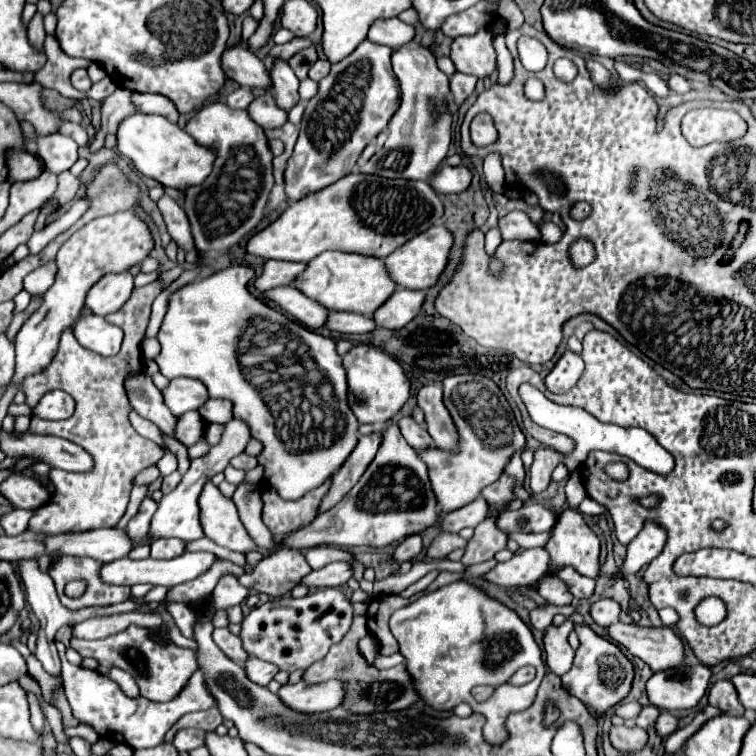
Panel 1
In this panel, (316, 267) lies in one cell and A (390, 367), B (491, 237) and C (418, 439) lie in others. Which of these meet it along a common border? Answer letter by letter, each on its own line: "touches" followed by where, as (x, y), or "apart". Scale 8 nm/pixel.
A: apart
B: apart
C: apart

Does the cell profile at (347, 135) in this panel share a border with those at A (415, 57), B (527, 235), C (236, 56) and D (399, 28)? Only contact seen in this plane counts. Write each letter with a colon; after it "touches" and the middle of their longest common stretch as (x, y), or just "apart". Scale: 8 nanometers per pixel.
A: touches (399, 89)
B: apart
C: apart
D: touches (379, 44)

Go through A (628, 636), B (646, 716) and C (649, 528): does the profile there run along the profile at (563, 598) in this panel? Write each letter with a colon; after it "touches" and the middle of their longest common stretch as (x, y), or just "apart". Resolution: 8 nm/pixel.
A: apart
B: apart
C: apart

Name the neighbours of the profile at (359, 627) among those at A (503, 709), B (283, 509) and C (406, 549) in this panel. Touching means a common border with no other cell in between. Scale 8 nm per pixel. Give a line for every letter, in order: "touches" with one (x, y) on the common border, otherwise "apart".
A: touches (411, 680)
B: apart
C: apart

